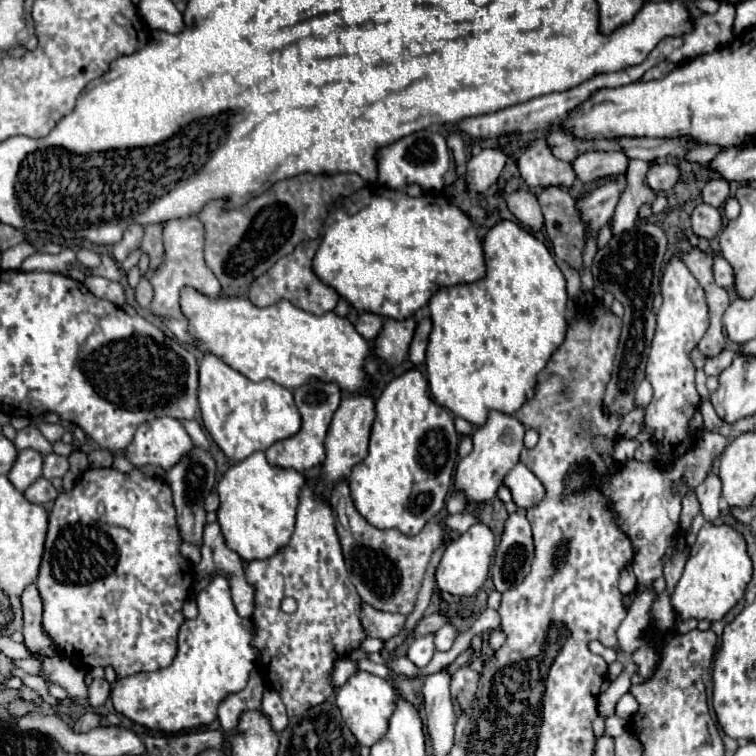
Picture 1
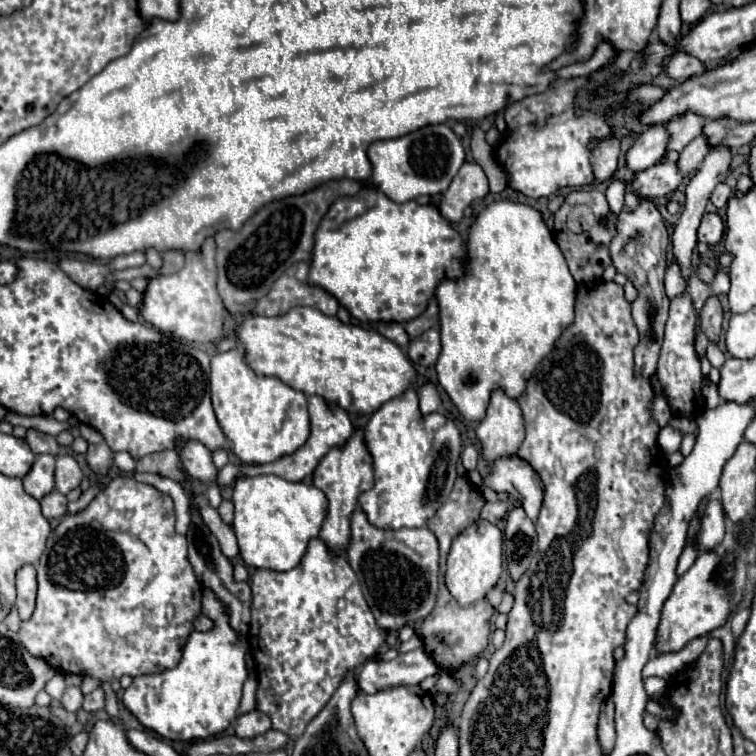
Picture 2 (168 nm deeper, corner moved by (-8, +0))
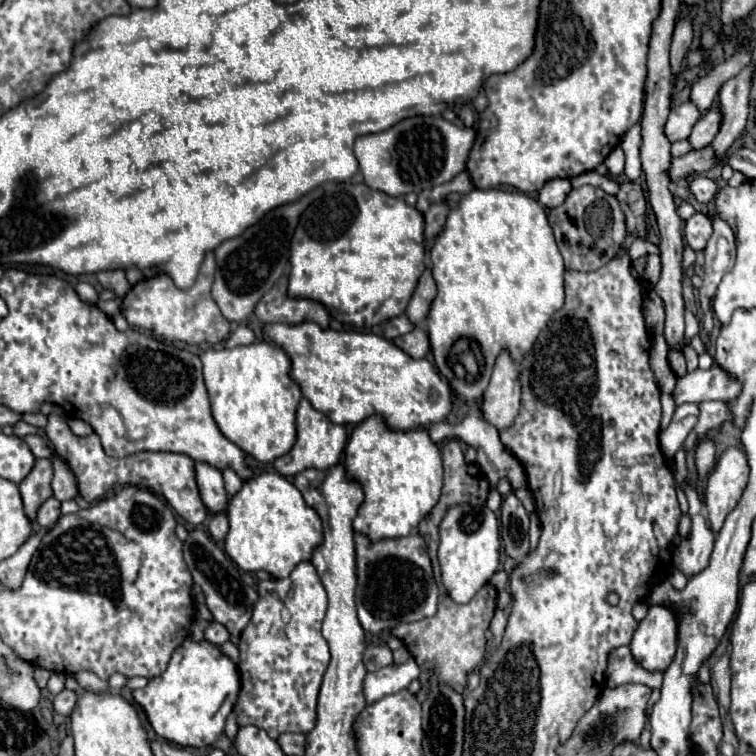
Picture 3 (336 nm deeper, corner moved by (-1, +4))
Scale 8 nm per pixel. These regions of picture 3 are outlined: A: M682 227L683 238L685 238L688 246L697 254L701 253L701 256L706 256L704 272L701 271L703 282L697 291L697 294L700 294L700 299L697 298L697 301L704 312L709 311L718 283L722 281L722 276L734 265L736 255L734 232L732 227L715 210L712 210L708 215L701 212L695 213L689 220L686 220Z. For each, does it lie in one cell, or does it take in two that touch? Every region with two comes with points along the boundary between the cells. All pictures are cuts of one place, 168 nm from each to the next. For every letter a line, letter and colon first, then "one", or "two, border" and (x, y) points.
A: two, border (709, 214), (712, 232), (701, 253)

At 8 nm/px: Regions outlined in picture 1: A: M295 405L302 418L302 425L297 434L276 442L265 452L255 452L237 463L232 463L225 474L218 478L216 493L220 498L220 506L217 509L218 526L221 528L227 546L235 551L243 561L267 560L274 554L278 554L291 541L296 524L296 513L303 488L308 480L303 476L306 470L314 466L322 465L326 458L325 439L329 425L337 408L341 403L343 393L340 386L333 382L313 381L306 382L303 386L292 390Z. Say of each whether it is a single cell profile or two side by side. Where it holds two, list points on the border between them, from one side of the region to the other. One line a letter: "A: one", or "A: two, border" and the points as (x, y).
A: two, border (264, 452), (264, 456), (270, 465), (277, 468), (294, 469), (301, 473)

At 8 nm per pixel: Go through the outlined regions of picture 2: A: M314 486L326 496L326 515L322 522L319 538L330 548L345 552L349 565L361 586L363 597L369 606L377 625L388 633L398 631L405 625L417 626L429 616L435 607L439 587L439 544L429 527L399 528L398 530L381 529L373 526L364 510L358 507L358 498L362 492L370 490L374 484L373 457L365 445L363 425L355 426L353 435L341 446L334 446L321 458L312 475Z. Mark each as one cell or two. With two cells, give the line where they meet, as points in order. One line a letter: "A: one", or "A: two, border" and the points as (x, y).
A: two, border (357, 506), (350, 514), (349, 537), (345, 551)

